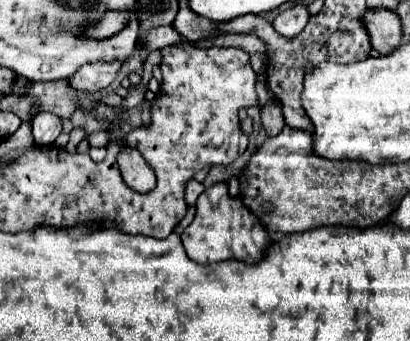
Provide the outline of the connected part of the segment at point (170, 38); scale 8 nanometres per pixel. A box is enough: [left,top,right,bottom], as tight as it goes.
[141,25,183,51]

